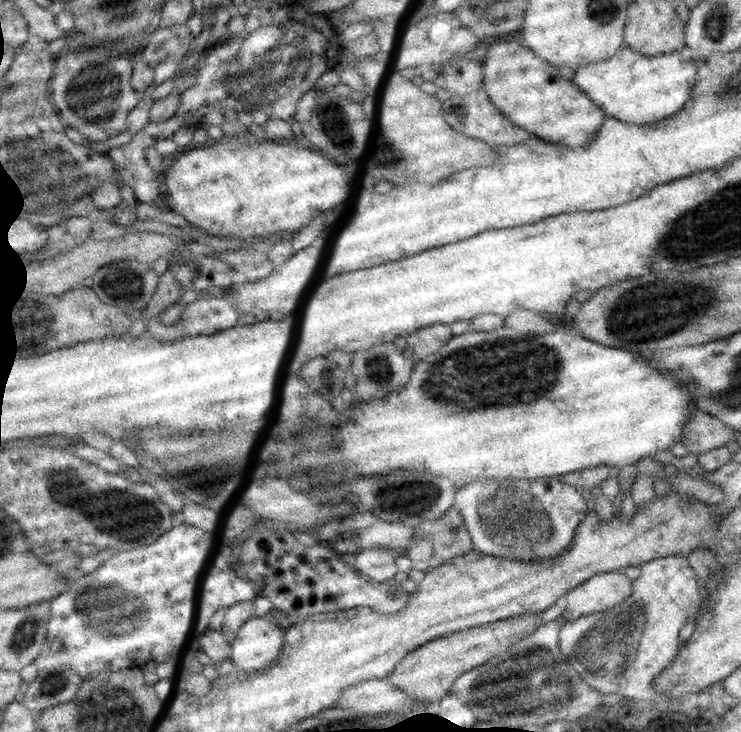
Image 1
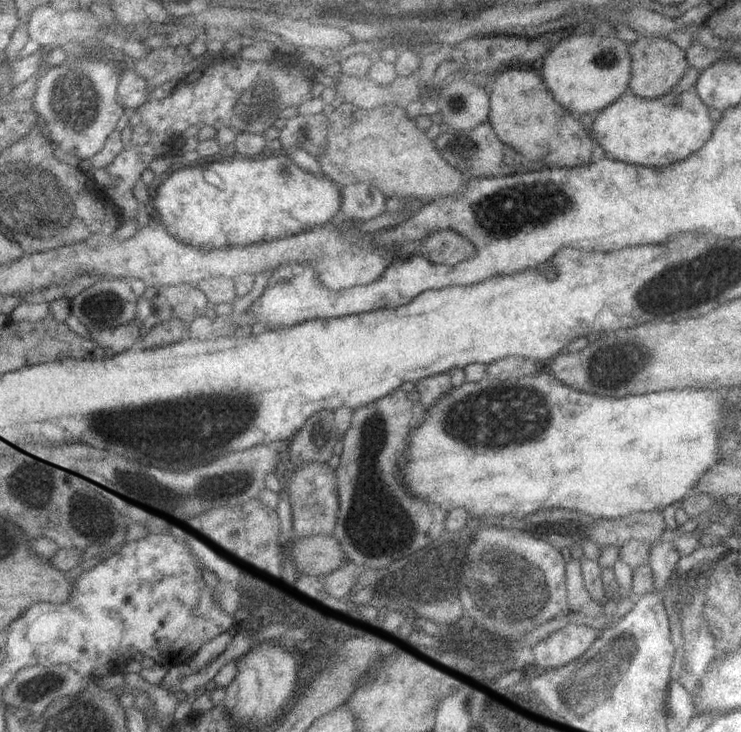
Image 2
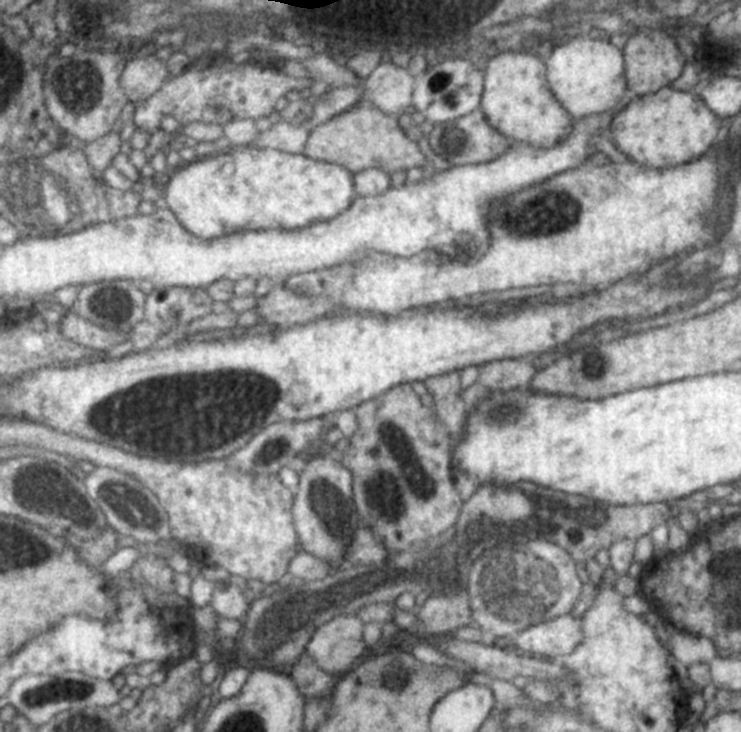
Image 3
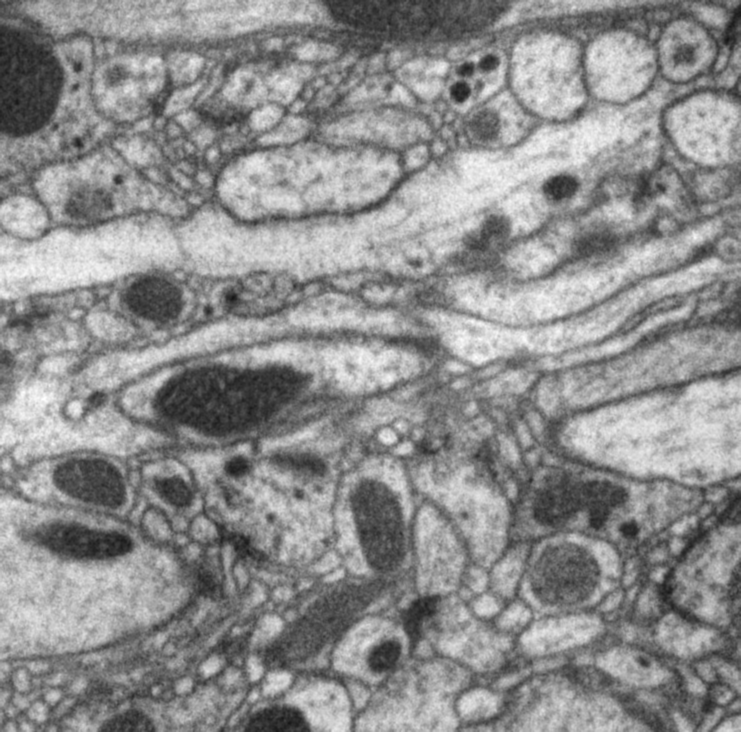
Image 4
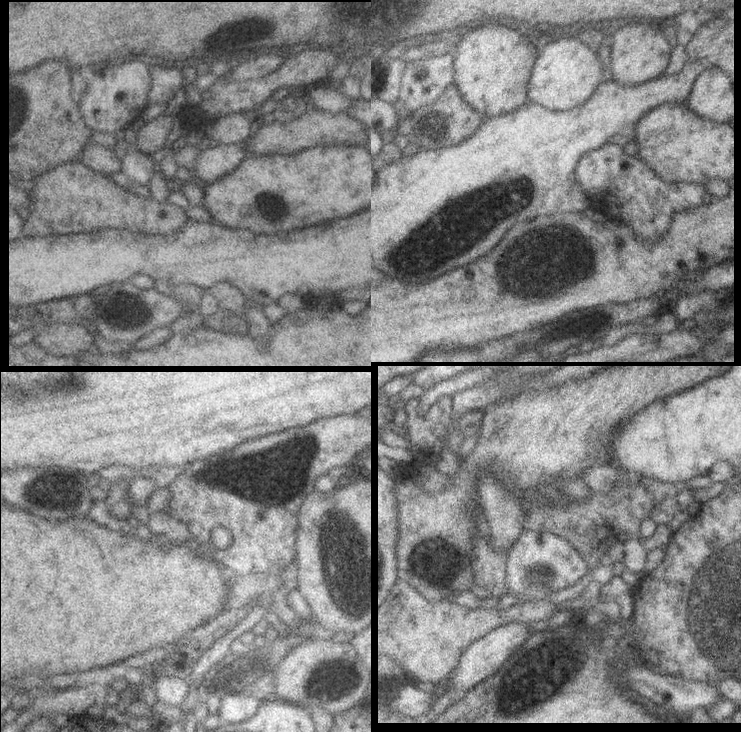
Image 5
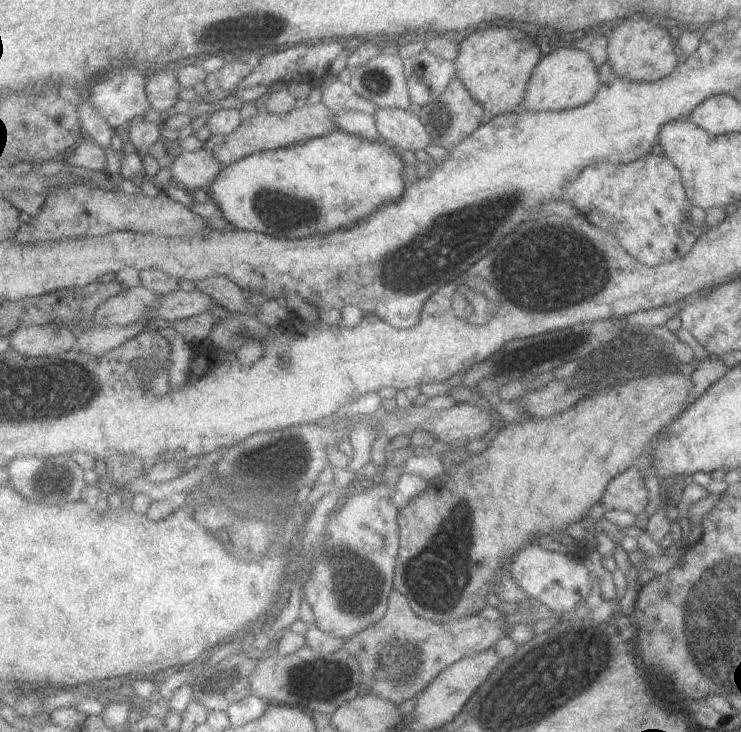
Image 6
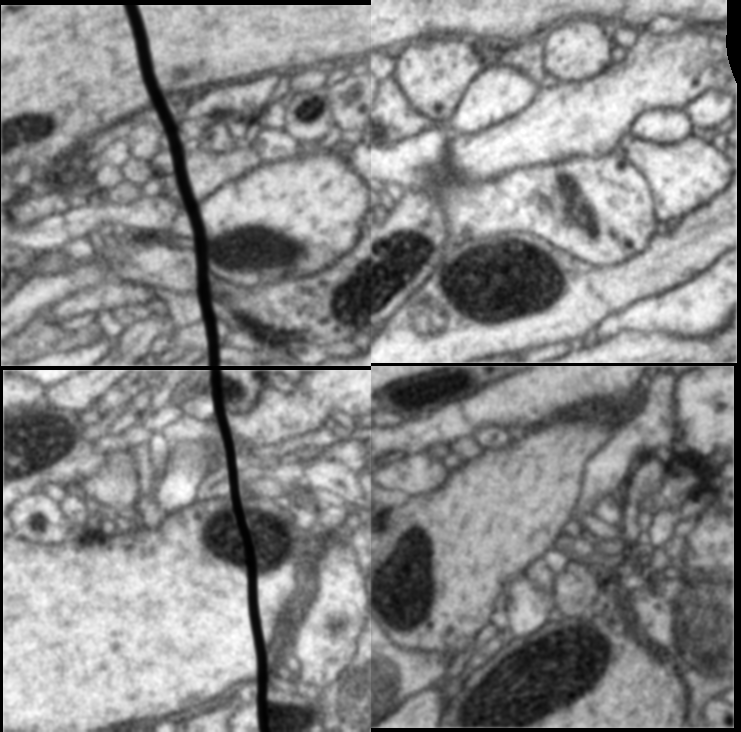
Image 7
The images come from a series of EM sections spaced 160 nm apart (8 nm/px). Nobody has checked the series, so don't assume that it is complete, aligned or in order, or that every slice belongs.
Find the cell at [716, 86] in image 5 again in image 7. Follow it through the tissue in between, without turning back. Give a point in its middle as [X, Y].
[664, 126]

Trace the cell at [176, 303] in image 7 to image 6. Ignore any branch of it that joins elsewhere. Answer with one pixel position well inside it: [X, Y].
[229, 296]

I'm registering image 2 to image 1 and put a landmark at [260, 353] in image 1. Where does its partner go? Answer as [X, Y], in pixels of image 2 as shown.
[223, 378]

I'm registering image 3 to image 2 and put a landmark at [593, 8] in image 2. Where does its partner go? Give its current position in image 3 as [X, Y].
[594, 6]

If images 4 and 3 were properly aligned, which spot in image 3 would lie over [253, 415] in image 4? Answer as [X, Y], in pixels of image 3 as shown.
[214, 424]

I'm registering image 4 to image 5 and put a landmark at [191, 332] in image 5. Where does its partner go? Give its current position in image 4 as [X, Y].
[220, 321]

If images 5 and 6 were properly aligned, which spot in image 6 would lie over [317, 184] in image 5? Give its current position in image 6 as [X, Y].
[308, 182]

